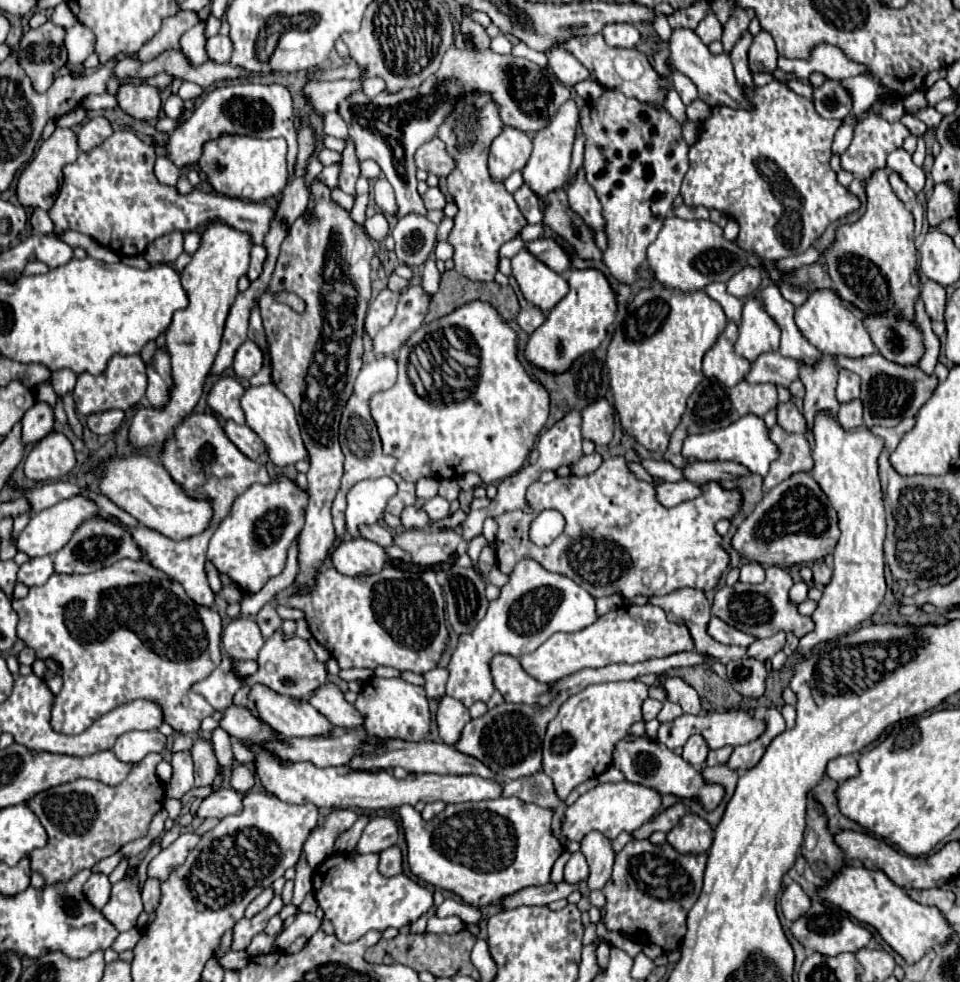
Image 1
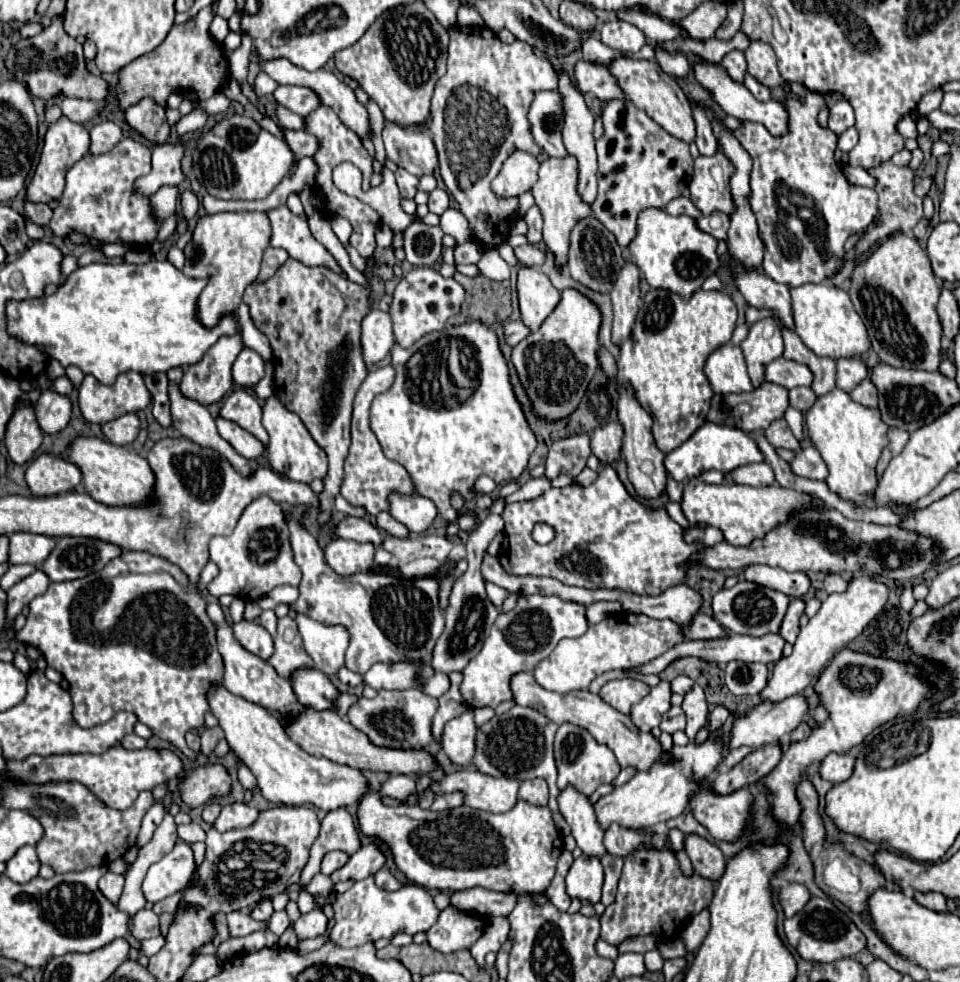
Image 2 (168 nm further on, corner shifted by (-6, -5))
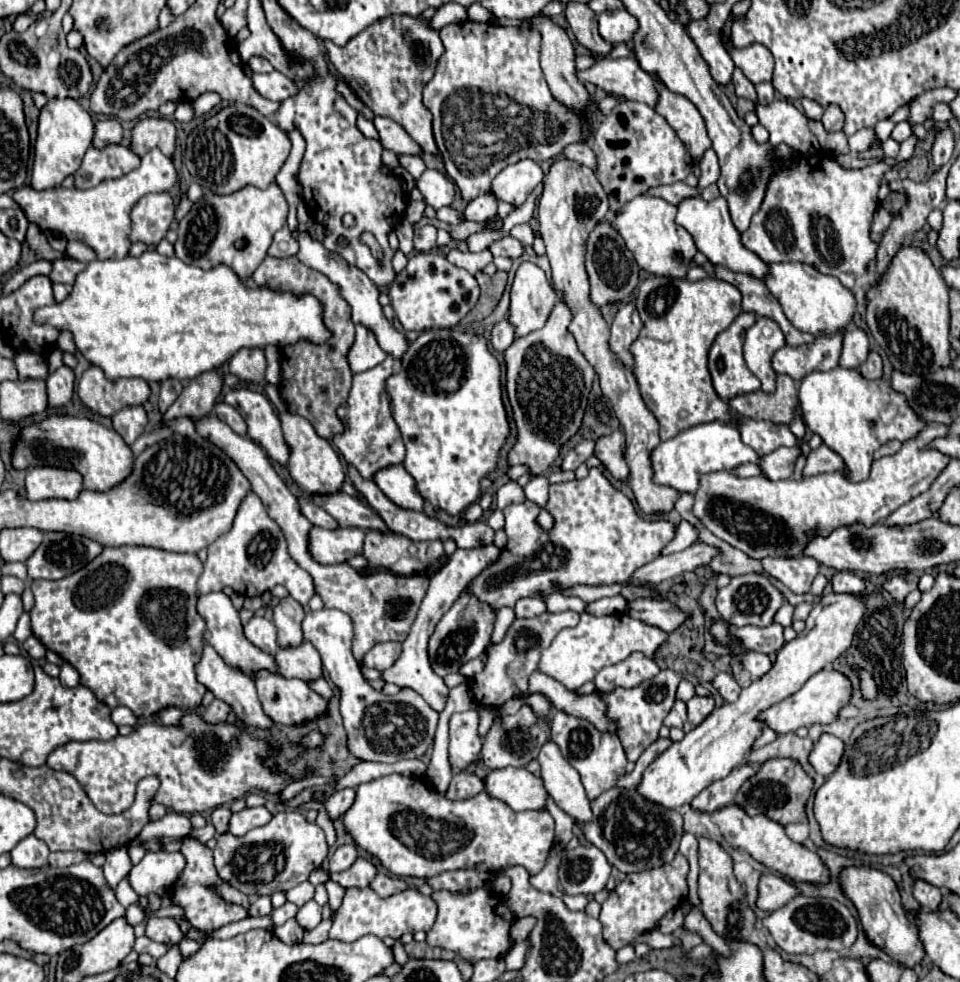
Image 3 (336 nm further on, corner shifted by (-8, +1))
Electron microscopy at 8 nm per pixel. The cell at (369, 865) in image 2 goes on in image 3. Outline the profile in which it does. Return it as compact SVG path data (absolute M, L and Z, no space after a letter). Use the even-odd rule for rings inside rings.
M357 858L357 862L349 870L331 874L331 880L341 884L343 888L367 888L375 878L375 874L377 874L377 868L371 864L371 860Z

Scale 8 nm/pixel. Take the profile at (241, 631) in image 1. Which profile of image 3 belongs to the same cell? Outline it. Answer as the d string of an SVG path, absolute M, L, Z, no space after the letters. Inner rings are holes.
M253 616L247 624L245 624L245 636L263 652L267 654L275 654L279 644L277 644L277 628L271 620L267 620L265 616Z

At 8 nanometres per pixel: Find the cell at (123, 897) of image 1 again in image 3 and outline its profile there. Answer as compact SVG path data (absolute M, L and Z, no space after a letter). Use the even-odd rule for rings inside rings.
M149 916L147 936L151 940L167 944L167 946L177 946L183 940L183 932L173 918L153 918L153 916Z

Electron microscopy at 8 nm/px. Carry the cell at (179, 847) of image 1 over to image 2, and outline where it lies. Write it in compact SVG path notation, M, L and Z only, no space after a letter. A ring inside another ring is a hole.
M179 840L175 848L153 864L143 880L143 894L147 902L159 902L179 890L183 890L195 872L193 850L187 842Z

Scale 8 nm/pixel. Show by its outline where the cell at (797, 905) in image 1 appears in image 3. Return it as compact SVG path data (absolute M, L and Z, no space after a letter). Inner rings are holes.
M763 874L759 878L759 896L757 896L757 908L759 910L777 910L785 906L791 898L795 898L799 890L785 878L775 874Z

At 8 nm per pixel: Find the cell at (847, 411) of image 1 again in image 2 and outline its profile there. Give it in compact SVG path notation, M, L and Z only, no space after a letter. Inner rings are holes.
M865 378L855 390L851 392L851 398L857 400L859 404L865 404L865 408L875 408L877 406L877 388L871 384L869 378Z

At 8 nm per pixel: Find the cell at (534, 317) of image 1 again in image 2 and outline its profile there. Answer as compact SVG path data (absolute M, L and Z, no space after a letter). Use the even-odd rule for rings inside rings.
M517 320L517 322L509 322L507 326L505 326L505 340L511 344L511 346L517 346L523 338L527 338L531 332L529 332L529 328L525 328L525 324L521 322L521 320Z

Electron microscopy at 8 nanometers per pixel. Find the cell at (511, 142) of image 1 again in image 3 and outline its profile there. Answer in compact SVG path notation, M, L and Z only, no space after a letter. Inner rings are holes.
M521 160L503 168L493 180L493 194L503 200L511 202L511 206L519 208L531 190L543 180L543 170L533 160Z

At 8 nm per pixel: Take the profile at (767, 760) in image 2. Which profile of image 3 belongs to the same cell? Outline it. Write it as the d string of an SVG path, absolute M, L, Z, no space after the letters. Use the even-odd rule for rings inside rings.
M741 764L737 766L727 778L713 782L711 786L707 786L693 802L691 808L697 812L715 812L721 810L723 806L729 806L739 790L739 786L749 780L755 774L757 766L751 764Z

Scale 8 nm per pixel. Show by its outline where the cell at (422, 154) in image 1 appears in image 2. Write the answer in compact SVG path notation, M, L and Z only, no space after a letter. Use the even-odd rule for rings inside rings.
M387 124L387 128L383 128L383 142L387 158L415 176L433 174L439 166L433 136L429 132L411 132L409 128Z

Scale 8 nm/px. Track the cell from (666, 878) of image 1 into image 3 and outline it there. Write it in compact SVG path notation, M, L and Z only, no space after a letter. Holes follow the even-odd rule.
M677 852L675 860L669 864L663 864L661 868L647 870L641 874L627 874L627 878L609 894L609 898L601 906L599 922L603 924L603 938L605 942L619 950L623 946L633 944L641 934L657 928L659 920L673 908L681 906L681 902L687 898L687 872L689 862L683 854Z

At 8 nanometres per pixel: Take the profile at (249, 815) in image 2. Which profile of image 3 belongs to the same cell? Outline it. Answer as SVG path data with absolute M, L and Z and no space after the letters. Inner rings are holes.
M261 806L261 808L245 808L245 810L241 810L241 812L237 812L237 814L231 816L229 832L235 834L235 836L243 836L251 828L265 826L271 818L273 816L271 816L271 812L265 806Z

